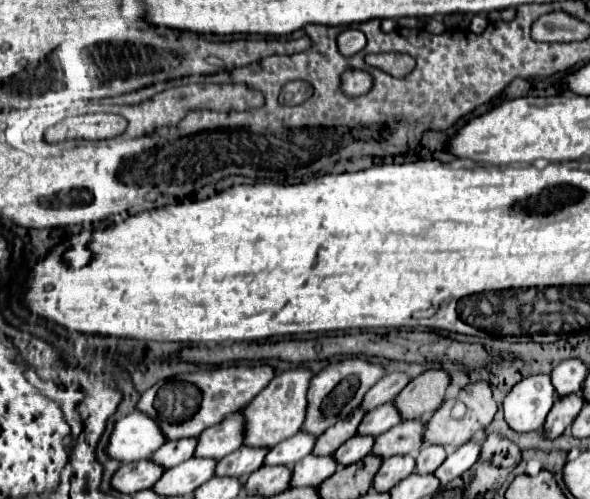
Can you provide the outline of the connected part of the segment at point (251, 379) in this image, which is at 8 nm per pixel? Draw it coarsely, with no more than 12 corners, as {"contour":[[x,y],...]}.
{"contour":[[238,365],[198,371],[202,395],[182,423],[160,421],[154,385],[138,411],[168,441],[198,437],[246,407],[272,381],[274,369]]}

